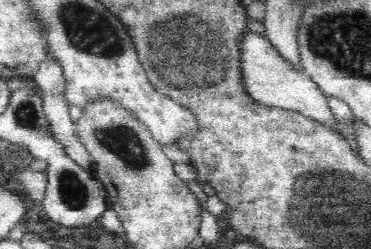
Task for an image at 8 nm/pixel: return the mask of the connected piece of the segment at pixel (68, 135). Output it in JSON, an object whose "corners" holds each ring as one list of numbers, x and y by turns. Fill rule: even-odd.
{"corners":[[54,59,44,60,34,73,34,82,42,94,42,108,47,132,78,166,91,168,91,158,74,136,74,122,66,102,66,83,60,65]]}

